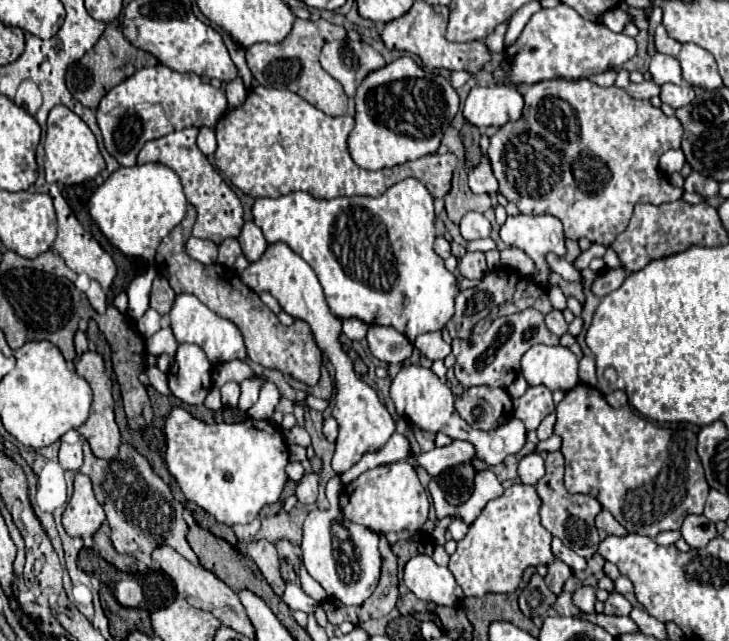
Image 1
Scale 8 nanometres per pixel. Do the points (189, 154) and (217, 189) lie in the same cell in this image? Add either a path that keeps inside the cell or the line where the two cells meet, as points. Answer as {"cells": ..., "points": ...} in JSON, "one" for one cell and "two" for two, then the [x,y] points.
{"cells":"one","points":[[205,168]]}

